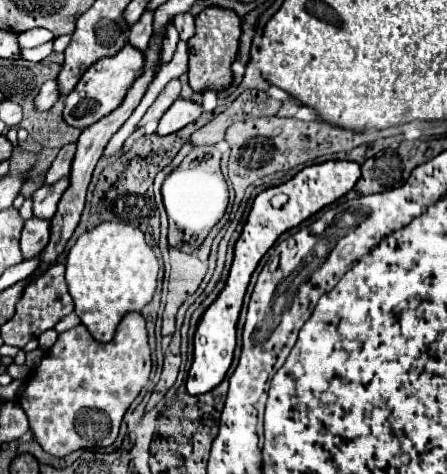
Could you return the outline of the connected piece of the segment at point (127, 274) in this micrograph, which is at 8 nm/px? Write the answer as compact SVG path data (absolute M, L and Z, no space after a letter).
M101 223L85 231L69 249L65 267L75 313L101 343L111 341L121 317L129 311L141 311L143 305L151 301L157 287L157 257L145 243L143 233L127 223Z

